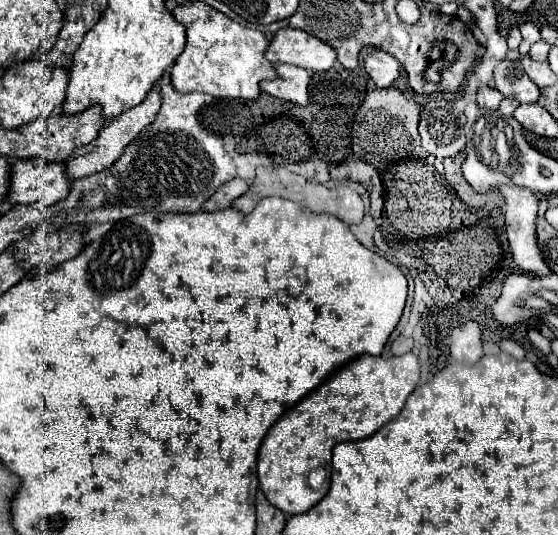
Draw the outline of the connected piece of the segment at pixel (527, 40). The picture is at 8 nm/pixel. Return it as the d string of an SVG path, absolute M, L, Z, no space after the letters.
M525 22L525 24L519 26L519 30L521 30L521 36L523 36L523 42L521 42L521 46L519 46L519 54L521 54L521 56L527 56L527 54L529 54L529 48L531 48L535 42L541 40L539 28L537 28L533 22Z

